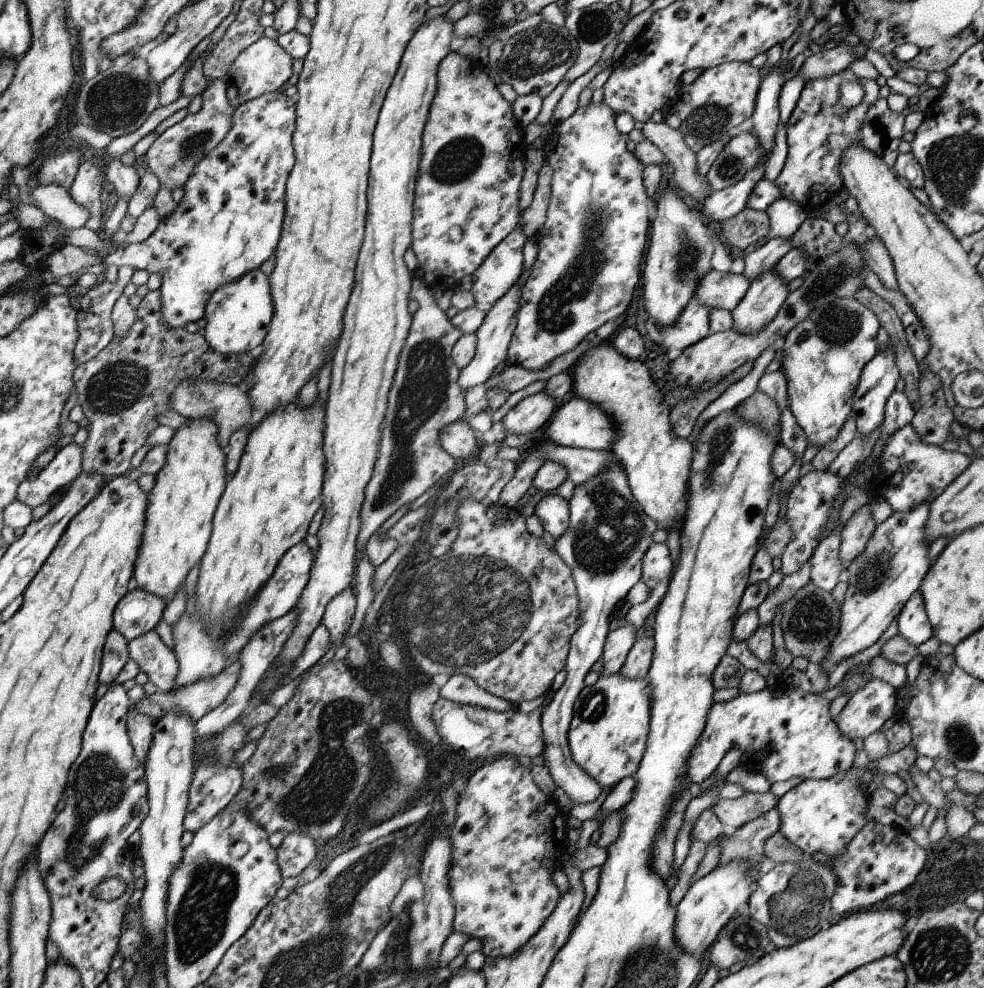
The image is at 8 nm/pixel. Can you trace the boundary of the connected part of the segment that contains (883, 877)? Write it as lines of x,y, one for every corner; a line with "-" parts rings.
857,750
853,766
845,773
837,774
829,779
804,779
798,786
789,790
777,802
780,813
780,834
793,845
802,849
806,855
813,856
814,861
830,862
839,878
836,890
831,898
831,910
834,914
843,916
849,913
865,911
874,908
885,898
898,894
914,884
915,878
922,872
927,857
927,850
920,847
908,833
908,827
898,820
892,825
881,825
865,818
868,806
868,797
858,788
859,778
870,761
867,752

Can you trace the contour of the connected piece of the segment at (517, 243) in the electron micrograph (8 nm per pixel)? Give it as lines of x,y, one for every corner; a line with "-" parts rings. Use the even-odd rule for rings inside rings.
516,227
473,272
470,292
477,307
487,312
518,282
524,268
522,249
526,242
527,236

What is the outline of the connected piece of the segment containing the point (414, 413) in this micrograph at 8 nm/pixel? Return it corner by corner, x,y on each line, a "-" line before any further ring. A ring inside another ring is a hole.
416,275
412,280
410,297
419,306
413,314
408,336
399,354
381,434
380,456
367,486
363,526
359,536
359,544
362,546
366,546
370,536
398,508
411,504
426,490
434,487
444,474
453,472
462,464
440,446
439,432
442,427
468,416
479,436
489,438
491,432
492,413
468,410
465,392
459,385
461,370
454,364
451,350
463,332
438,307
430,286

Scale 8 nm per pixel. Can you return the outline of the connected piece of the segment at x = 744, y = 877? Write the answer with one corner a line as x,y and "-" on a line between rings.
732,861
729,865
716,867
709,874
694,882
684,898
675,906
676,918
673,937
687,955
702,960
702,954
714,944
726,923
737,914
740,904
748,902
750,885
756,881
751,876
749,863

